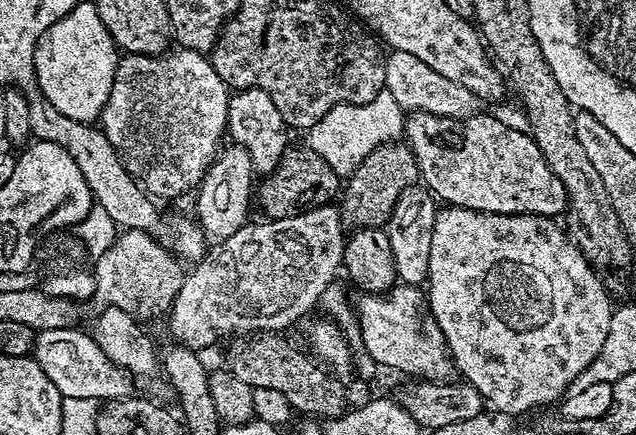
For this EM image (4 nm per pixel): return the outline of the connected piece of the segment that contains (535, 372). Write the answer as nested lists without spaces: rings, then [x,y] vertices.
[[[444,206],[437,211],[434,222],[434,234],[430,238],[430,270],[426,281],[426,300],[430,307],[430,315],[436,319],[442,330],[445,342],[448,343],[448,355],[457,373],[461,372],[467,383],[477,388],[478,394],[495,411],[504,412],[510,417],[519,417],[519,412],[528,412],[531,408],[540,408],[551,400],[556,400],[565,391],[571,389],[574,378],[586,370],[598,358],[598,350],[602,350],[602,342],[606,342],[606,334],[610,334],[610,318],[614,311],[614,303],[608,297],[604,284],[579,248],[566,235],[565,229],[556,225],[555,219],[546,216],[507,216],[493,212],[479,212],[469,208],[453,208]]]

